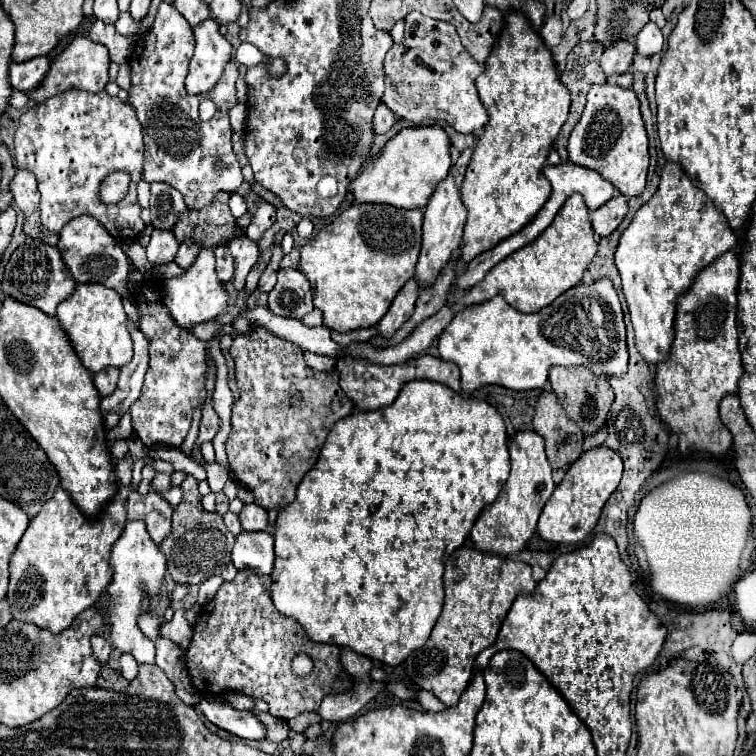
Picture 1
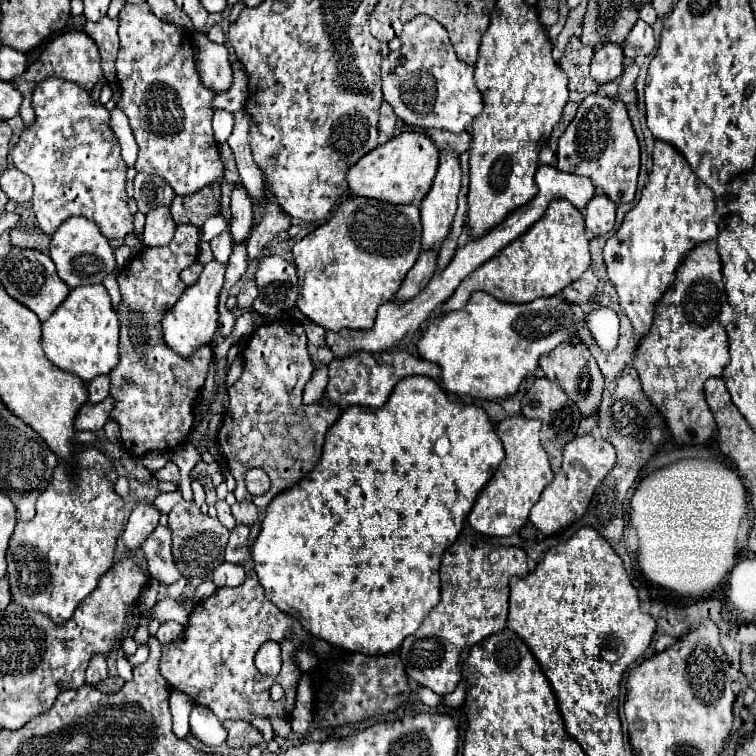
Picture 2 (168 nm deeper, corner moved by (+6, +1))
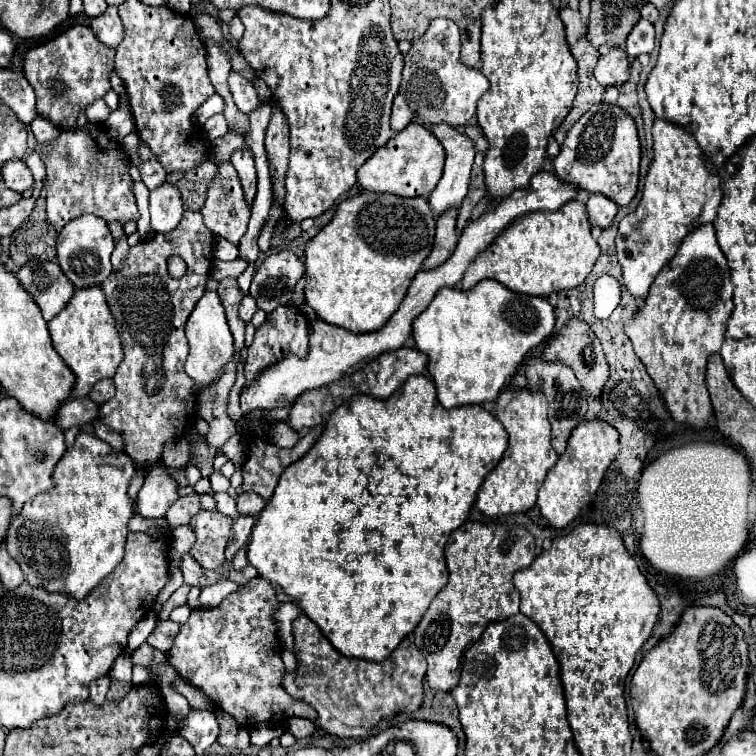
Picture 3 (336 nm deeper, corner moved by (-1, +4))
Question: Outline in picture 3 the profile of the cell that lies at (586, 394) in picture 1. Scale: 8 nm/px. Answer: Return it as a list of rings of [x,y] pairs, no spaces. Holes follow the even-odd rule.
[[[572,317],[562,329],[560,333],[548,343],[548,347],[544,349],[542,357],[546,357],[548,361],[562,361],[568,363],[568,367],[572,367],[572,371],[576,371],[576,377],[580,379],[582,387],[592,395],[598,397],[606,379],[608,379],[608,361],[602,353],[602,345],[598,341],[598,337],[594,335],[594,331],[590,329],[590,325],[578,317]]]

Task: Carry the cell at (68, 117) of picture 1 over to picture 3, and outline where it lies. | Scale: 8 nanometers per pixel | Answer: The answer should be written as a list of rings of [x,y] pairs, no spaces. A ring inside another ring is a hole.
[[[86,123],[82,129],[66,129],[60,133],[60,137],[50,143],[48,147],[42,147],[44,151],[44,161],[46,161],[46,203],[48,203],[48,221],[56,227],[56,231],[62,231],[64,225],[84,213],[98,215],[104,221],[120,221],[126,223],[130,219],[138,219],[138,209],[136,209],[136,199],[132,193],[132,177],[128,175],[128,155],[124,147],[108,139],[102,123]]]

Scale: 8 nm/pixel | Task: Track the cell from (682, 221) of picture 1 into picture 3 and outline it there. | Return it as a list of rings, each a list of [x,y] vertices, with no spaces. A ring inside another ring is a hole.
[[[654,119],[652,139],[654,159],[646,173],[642,201],[636,211],[628,213],[620,221],[616,235],[616,251],[622,265],[624,285],[634,297],[638,297],[640,303],[646,299],[654,275],[658,275],[662,263],[668,263],[674,257],[688,231],[692,231],[696,225],[714,221],[716,207],[722,199],[716,167],[708,163],[688,129],[664,119]]]

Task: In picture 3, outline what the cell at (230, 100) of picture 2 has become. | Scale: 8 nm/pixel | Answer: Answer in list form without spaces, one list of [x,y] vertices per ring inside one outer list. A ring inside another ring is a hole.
[[[218,94],[210,96],[210,99],[196,111],[196,123],[202,125],[208,117],[212,117],[214,113],[220,113],[224,111],[225,103],[222,97]]]

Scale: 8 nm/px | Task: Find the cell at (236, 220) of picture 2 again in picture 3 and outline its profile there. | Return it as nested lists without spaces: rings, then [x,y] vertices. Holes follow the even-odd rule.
[[[242,149],[242,151],[234,151],[230,157],[230,163],[236,167],[242,187],[244,187],[244,195],[248,199],[248,203],[252,203],[254,193],[256,193],[256,169],[254,169],[254,155],[250,149]]]

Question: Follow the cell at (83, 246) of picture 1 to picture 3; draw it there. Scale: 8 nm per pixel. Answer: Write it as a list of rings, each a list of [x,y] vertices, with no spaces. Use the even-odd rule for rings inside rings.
[[[82,215],[78,219],[72,219],[60,231],[56,247],[58,247],[58,265],[62,267],[64,275],[74,283],[76,289],[98,287],[112,273],[110,255],[114,251],[114,237],[108,231],[106,221],[96,215]]]

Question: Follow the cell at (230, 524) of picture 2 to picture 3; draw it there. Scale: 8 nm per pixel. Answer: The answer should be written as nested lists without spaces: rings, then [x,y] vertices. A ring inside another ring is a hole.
[[[214,493],[214,499],[218,503],[218,511],[232,517],[232,519],[238,519],[238,509],[236,509],[236,501],[228,495],[228,493]]]

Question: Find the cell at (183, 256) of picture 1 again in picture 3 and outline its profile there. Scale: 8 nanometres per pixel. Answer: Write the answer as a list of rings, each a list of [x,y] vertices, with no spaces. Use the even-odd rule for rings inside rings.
[[[184,211],[184,217],[174,231],[156,233],[130,247],[126,263],[118,271],[112,271],[112,275],[102,283],[106,303],[116,319],[116,329],[122,339],[124,359],[118,365],[116,375],[112,377],[116,385],[116,395],[104,405],[100,405],[100,421],[122,437],[124,453],[134,461],[136,467],[156,465],[162,455],[164,439],[184,435],[190,425],[190,419],[194,417],[196,389],[192,387],[192,379],[188,379],[184,371],[184,361],[188,357],[188,341],[184,335],[184,325],[188,315],[196,307],[196,301],[200,301],[200,297],[206,291],[206,281],[212,269],[212,251],[214,251],[214,235],[204,227],[202,215],[194,211]],[[170,255],[180,255],[186,261],[184,277],[172,279],[168,275],[166,261]]]

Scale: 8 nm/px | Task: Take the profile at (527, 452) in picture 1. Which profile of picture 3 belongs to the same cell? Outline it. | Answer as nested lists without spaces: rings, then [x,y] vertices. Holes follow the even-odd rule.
[[[506,387],[494,405],[494,417],[508,431],[508,449],[504,451],[500,463],[490,475],[486,475],[476,507],[488,517],[500,517],[510,513],[524,513],[536,503],[538,489],[546,479],[548,469],[556,463],[558,455],[550,445],[550,421],[548,403],[540,391],[530,391],[526,387]]]

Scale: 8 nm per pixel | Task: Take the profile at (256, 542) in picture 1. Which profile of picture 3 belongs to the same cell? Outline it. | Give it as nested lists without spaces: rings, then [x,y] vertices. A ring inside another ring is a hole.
[[[240,515],[240,517],[234,521],[234,525],[232,525],[232,537],[230,537],[228,547],[226,547],[226,551],[224,551],[226,563],[230,563],[232,557],[234,557],[234,553],[236,553],[242,545],[246,545],[246,541],[250,539],[252,527],[254,527],[254,517]]]

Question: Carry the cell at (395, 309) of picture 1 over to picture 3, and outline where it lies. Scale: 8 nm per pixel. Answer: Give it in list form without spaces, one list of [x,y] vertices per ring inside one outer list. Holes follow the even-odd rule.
[[[448,209],[436,219],[436,239],[430,257],[424,261],[424,269],[434,269],[442,265],[452,253],[458,243],[458,233],[456,233],[456,217],[458,209]]]

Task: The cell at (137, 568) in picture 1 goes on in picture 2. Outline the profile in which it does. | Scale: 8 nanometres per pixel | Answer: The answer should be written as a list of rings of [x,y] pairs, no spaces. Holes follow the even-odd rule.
[[[139,502],[125,528],[123,528],[123,534],[121,534],[121,540],[125,544],[125,548],[135,554],[141,550],[141,544],[145,542],[145,538],[153,532],[153,528],[159,524],[159,510],[153,508],[153,504],[147,504],[147,502]]]

